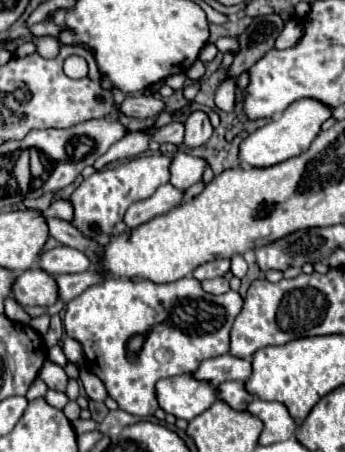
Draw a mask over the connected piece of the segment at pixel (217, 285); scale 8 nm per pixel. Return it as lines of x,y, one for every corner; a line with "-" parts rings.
213,278
213,280
205,280
201,282
203,290
209,294
225,294
229,292
229,280
227,278

